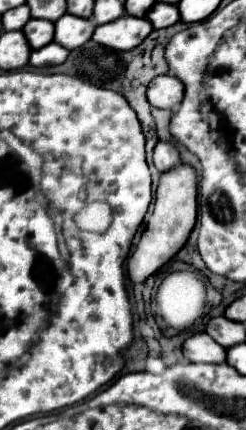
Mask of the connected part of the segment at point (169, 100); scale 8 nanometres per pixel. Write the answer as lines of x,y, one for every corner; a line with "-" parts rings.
170,73
158,75
148,85
148,101
152,107
174,109
182,103
182,97
184,97
184,85
182,85
182,81
178,81
178,77
174,77

